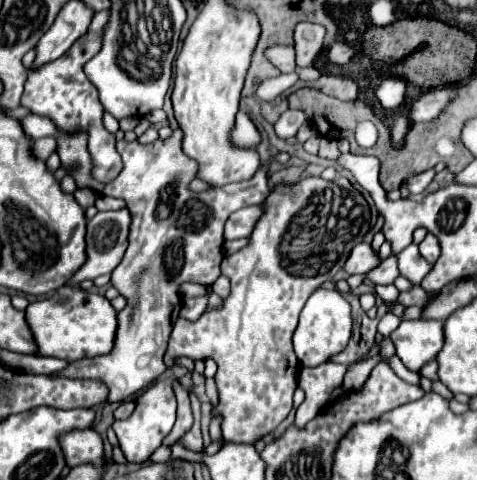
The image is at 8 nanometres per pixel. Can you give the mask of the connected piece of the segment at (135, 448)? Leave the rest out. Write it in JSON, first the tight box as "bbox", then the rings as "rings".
{"bbox":[112,381,176,463],"rings":[[[156,381],[146,391],[136,397],[134,413],[124,421],[114,421],[112,429],[120,441],[122,453],[130,463],[146,463],[150,455],[162,445],[164,437],[172,431],[176,421],[176,395],[172,389],[172,381]]]}

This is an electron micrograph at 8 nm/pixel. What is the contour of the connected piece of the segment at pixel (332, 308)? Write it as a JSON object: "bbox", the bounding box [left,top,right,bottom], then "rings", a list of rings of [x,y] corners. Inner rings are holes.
{"bbox":[294,289,352,367],"rings":[[[316,289],[310,295],[306,307],[302,309],[300,323],[294,333],[296,357],[306,367],[316,367],[320,363],[326,363],[332,355],[340,353],[348,345],[350,331],[352,331],[352,317],[348,301],[334,289]]]}

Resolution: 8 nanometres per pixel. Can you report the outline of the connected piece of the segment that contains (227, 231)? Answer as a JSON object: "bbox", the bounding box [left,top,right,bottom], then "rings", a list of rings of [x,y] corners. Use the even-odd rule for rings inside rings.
{"bbox":[224,205,260,241],"rings":[[[254,205],[254,207],[244,207],[236,213],[232,213],[228,217],[228,223],[224,227],[224,239],[226,241],[232,241],[232,239],[242,239],[242,237],[248,237],[254,229],[254,223],[256,219],[260,217],[260,207]]]}

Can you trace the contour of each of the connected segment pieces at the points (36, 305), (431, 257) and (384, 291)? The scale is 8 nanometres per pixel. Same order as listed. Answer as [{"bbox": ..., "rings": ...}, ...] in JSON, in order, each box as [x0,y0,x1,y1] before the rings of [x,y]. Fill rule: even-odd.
[{"bbox":[26,285,118,363],"rings":[[[72,285],[60,287],[50,299],[30,303],[26,309],[26,321],[34,335],[38,357],[58,357],[70,363],[82,357],[108,353],[114,345],[118,325],[116,311],[104,295],[96,295]]]},{"bbox":[420,233,440,263],"rings":[[[428,233],[426,239],[420,243],[420,255],[428,263],[436,263],[436,259],[440,257],[440,243],[438,243],[438,239],[432,233]]]},{"bbox":[376,285,400,303],"rings":[[[376,285],[376,293],[382,297],[382,301],[386,303],[394,303],[400,295],[400,291],[394,285]]]}]

